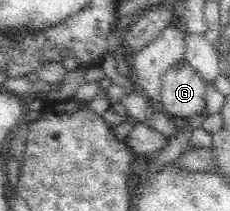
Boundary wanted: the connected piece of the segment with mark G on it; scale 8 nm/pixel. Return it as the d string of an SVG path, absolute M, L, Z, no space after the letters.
M184 60L166 71L159 101L171 116L199 115L206 108L207 84L199 72Z

